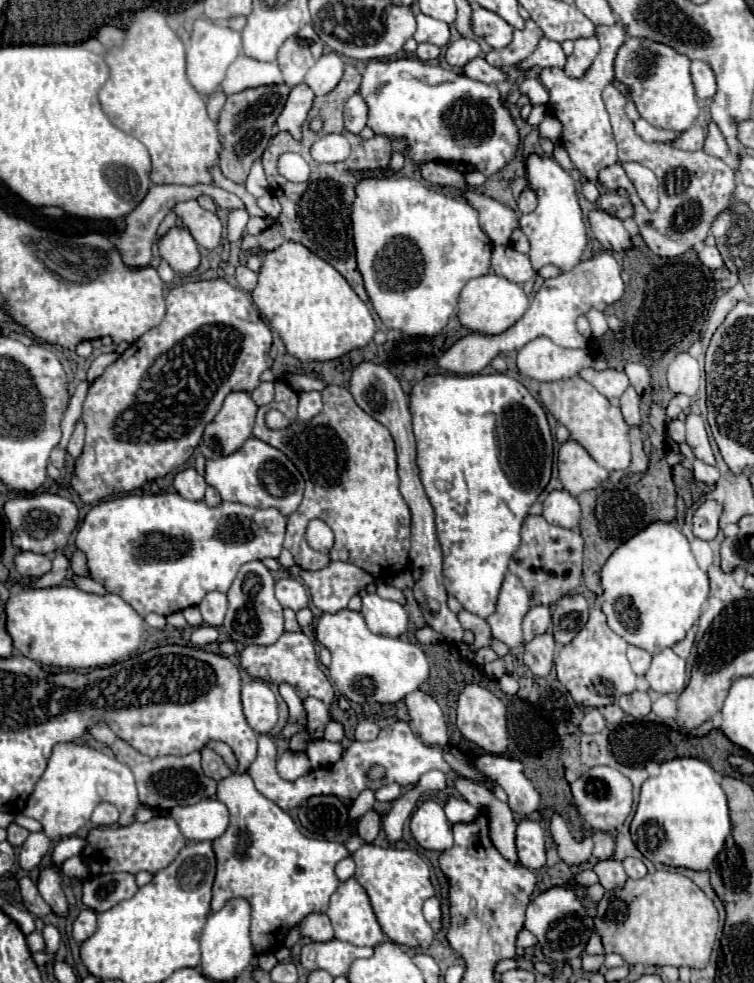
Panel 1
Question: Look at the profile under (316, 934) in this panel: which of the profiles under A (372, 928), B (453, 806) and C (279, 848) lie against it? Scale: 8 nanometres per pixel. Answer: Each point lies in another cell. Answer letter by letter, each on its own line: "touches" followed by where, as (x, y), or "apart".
A: touches (331, 924)
B: apart
C: touches (300, 923)

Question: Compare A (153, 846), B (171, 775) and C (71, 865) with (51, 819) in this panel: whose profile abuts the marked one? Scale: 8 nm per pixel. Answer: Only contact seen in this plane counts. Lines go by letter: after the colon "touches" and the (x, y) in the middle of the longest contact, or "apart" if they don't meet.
A: touches (125, 825)
B: touches (132, 774)
C: apart

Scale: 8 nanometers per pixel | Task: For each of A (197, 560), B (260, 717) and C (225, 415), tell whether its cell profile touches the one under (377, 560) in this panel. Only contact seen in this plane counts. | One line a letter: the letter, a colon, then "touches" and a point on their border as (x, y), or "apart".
A: touches (284, 532)
B: apart
C: touches (254, 420)

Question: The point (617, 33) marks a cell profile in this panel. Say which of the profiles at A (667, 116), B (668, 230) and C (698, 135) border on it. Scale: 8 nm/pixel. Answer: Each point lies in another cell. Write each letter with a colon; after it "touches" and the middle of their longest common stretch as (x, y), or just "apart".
A: touches (615, 57)
B: touches (611, 129)
C: apart

